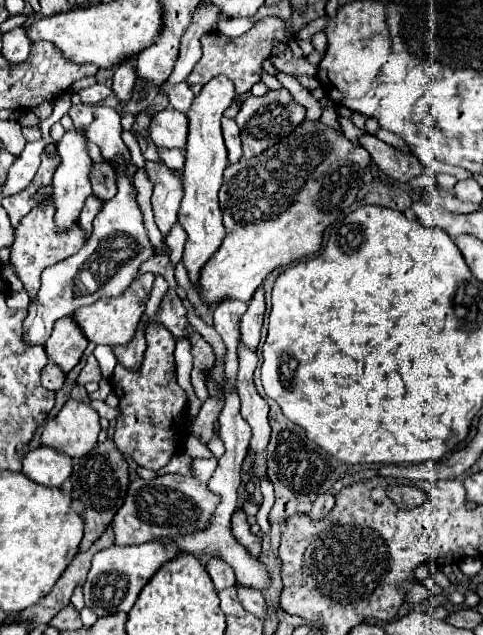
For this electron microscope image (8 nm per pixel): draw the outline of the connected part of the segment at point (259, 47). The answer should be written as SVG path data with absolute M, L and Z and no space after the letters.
M266 17L258 21L258 37L242 37L242 45L202 45L202 59L196 63L196 69L186 79L188 85L200 83L206 85L216 75L226 75L234 87L236 95L244 95L252 89L256 81L260 81L262 61L270 55L272 41L286 41L284 39L284 21L278 17Z

